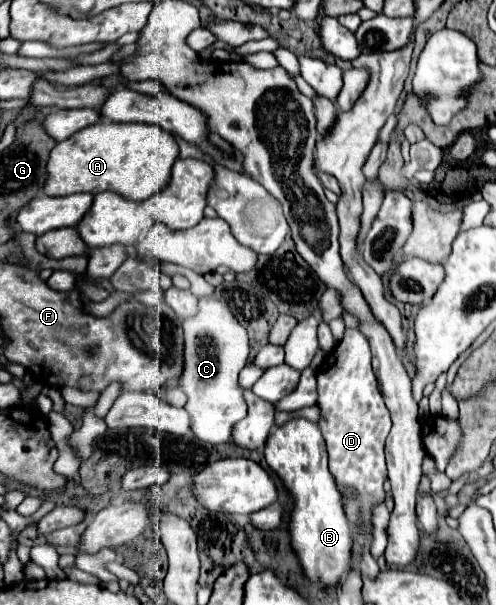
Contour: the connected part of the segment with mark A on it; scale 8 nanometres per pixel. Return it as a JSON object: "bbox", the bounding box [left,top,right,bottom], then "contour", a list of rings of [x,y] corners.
{"bbox":[42,122,178,200],"contour":[[[96,122],[52,148],[46,164],[48,178],[42,192],[48,196],[118,192],[126,200],[144,200],[168,184],[170,170],[176,160],[178,144],[164,128],[152,124]]]}

